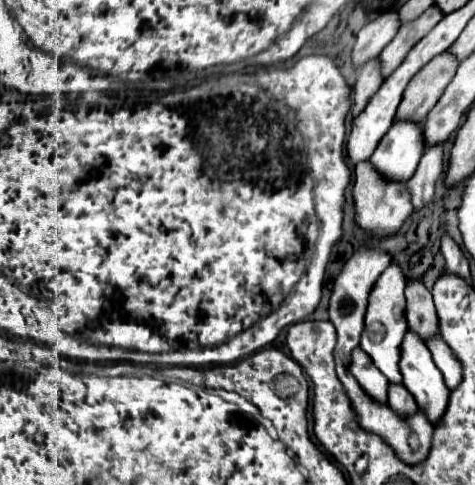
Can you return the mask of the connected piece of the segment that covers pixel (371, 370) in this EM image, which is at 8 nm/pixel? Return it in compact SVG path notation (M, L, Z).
M356 348L352 352L352 374L358 380L358 384L362 386L364 392L368 392L368 396L376 402L386 404L388 402L388 380L384 380L384 376L380 376L380 372L376 372L376 366L372 364L372 360L368 360L368 356L364 356L364 352L360 352L360 348Z

